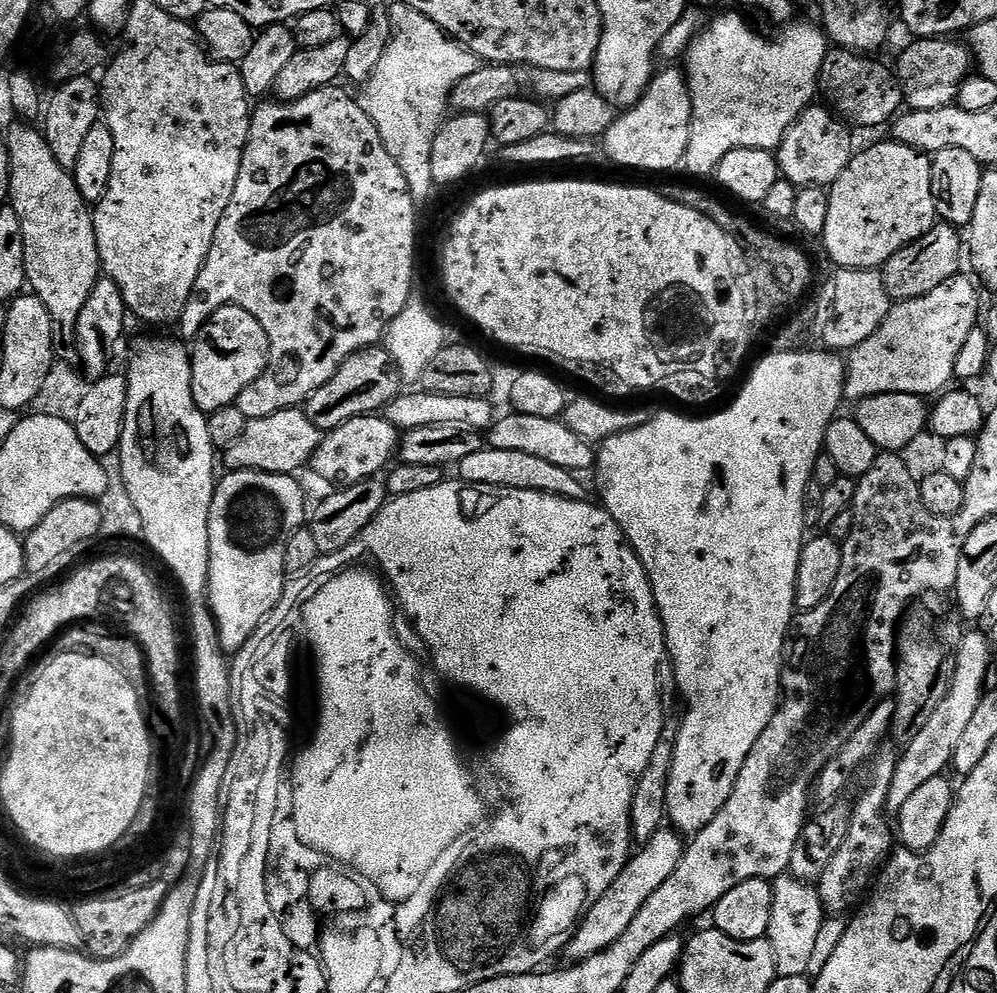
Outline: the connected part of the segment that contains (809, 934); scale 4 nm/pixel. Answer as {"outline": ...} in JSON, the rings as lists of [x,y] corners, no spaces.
{"outline":[[[780,874],[772,884],[772,909],[767,941],[776,959],[776,967],[784,974],[804,974],[814,952],[815,940],[825,927],[826,905],[811,883],[791,874]]]}

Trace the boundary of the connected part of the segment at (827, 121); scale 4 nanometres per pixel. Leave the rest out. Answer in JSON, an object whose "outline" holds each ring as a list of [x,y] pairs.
{"outline":[[[809,106],[797,117],[774,152],[781,177],[795,184],[797,189],[808,188],[812,184],[830,186],[843,174],[854,155],[849,125],[827,107],[816,107]]]}

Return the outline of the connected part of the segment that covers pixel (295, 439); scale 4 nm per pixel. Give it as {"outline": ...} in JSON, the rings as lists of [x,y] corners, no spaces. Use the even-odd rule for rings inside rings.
{"outline":[[[299,407],[284,408],[281,412],[270,414],[266,418],[250,420],[246,430],[240,438],[223,453],[222,460],[228,463],[229,469],[250,468],[259,472],[277,472],[283,476],[299,473],[299,468],[309,463],[312,455],[316,452],[316,447],[320,445],[322,433],[320,429],[310,422],[310,418]]]}

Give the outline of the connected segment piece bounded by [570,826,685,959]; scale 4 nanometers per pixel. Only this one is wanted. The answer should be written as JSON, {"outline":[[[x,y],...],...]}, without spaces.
{"outline":[[[660,826],[650,839],[646,840],[629,857],[627,866],[616,873],[615,880],[600,892],[581,915],[575,932],[571,935],[571,950],[575,959],[584,959],[608,948],[628,929],[629,923],[637,916],[638,909],[646,898],[662,884],[677,868],[684,855],[685,845],[681,835],[670,826]]]}

